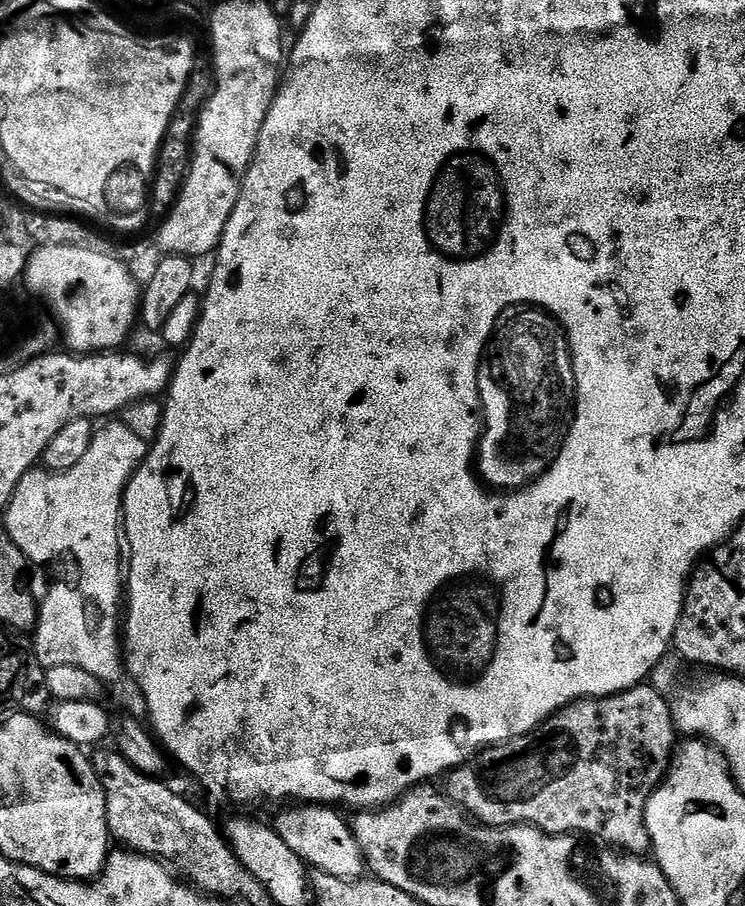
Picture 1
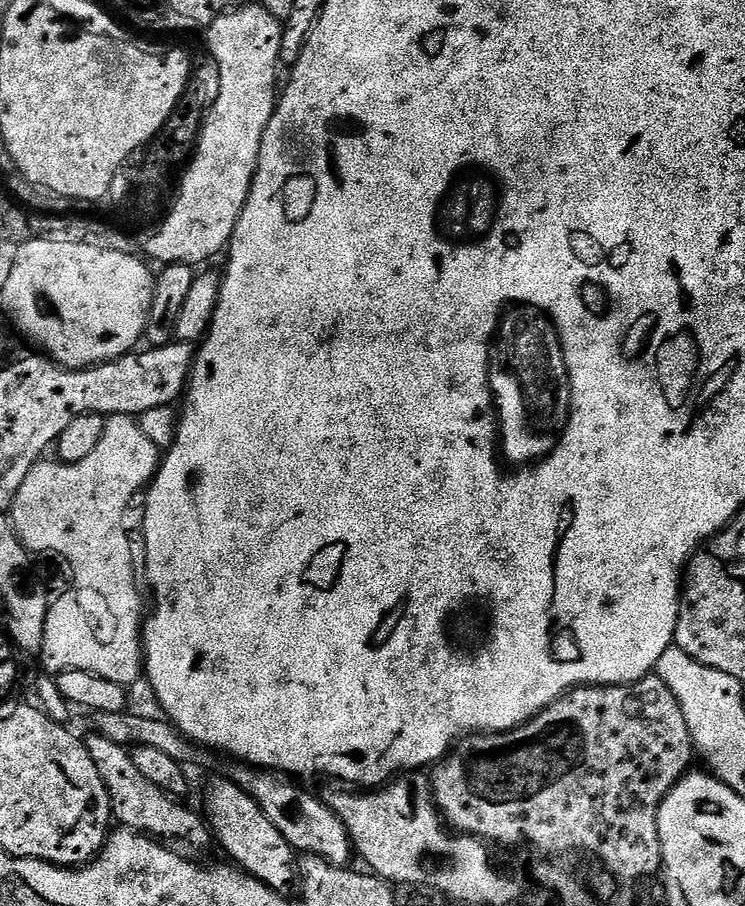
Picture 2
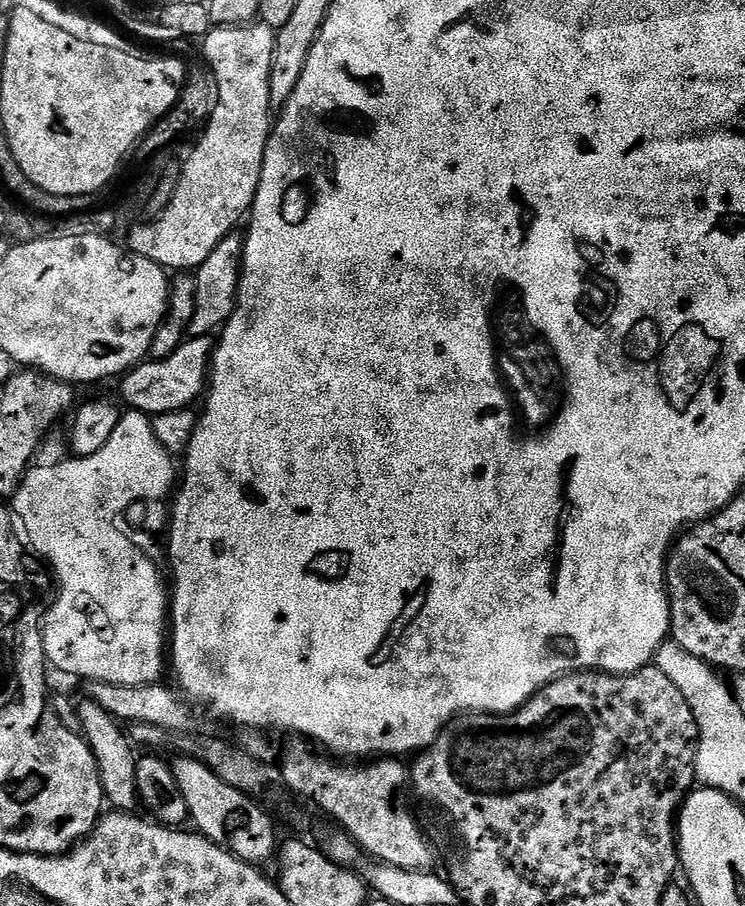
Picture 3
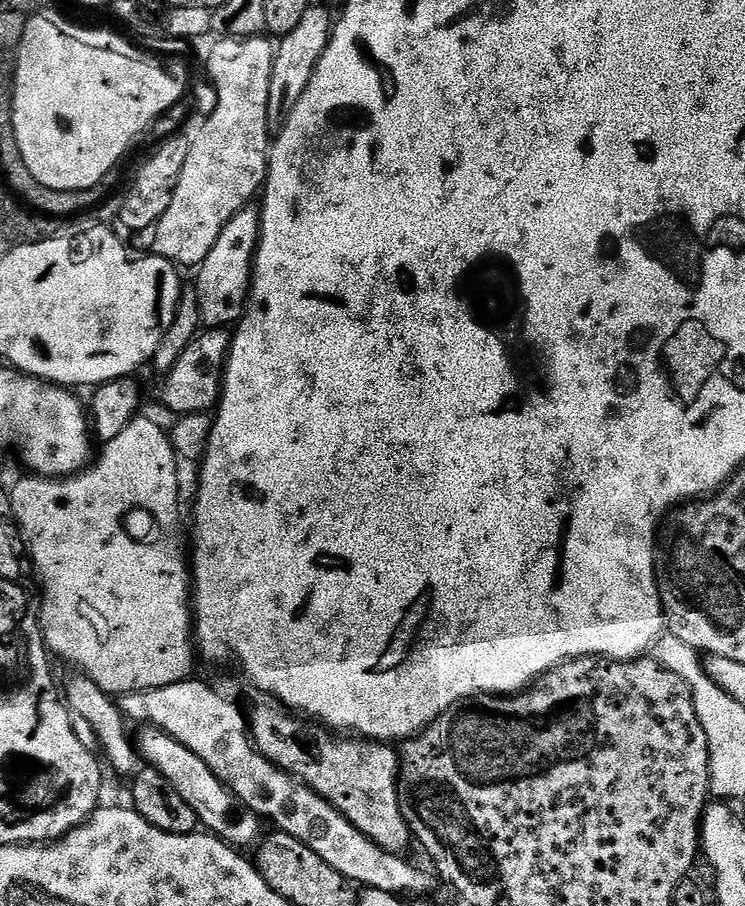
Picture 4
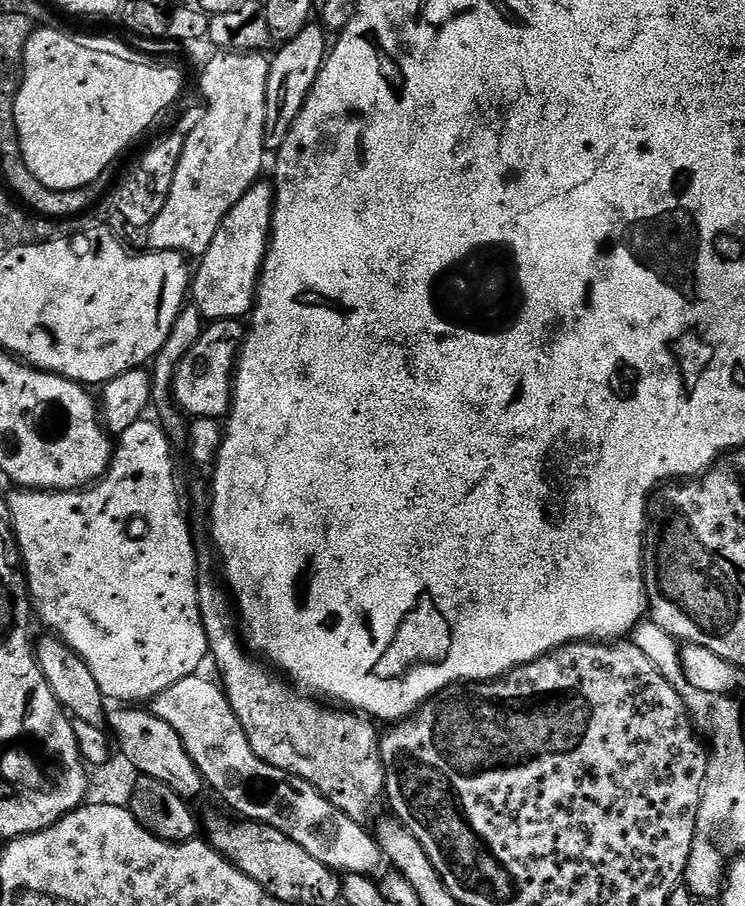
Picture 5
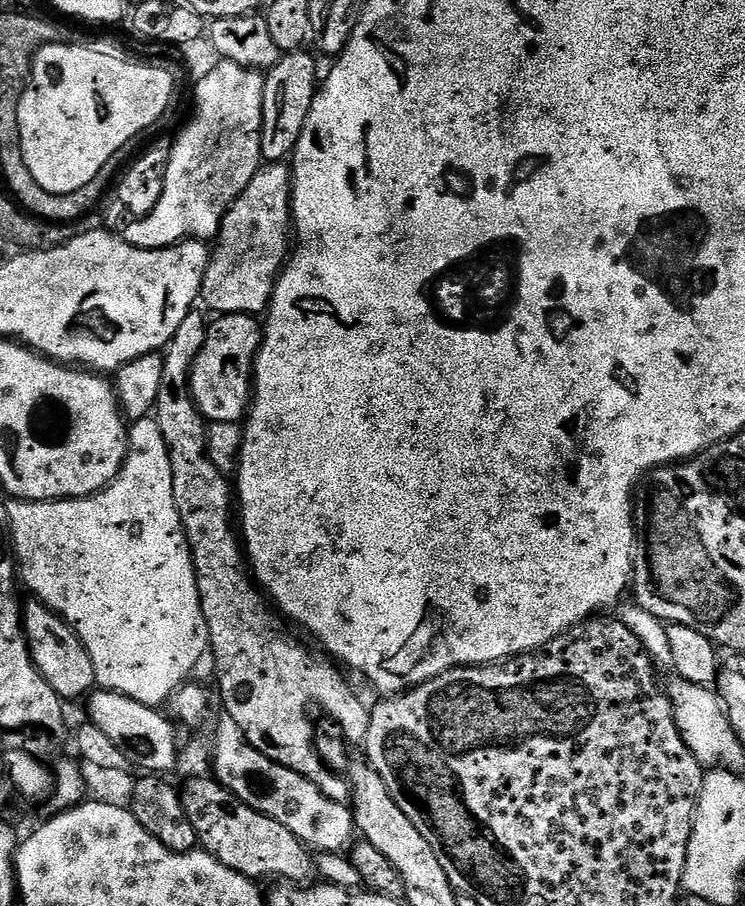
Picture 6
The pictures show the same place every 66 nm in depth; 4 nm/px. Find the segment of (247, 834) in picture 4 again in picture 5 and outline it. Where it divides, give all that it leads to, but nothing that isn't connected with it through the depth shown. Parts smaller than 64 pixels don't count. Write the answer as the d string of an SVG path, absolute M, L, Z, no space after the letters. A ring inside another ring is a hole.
M120 706L117 712L109 711L106 724L111 735L120 743L119 751L133 763L134 769L141 776L156 778L170 786L184 801L192 802L195 796L206 791L204 776L191 760L183 745L182 738L162 718L156 717L152 711L140 706Z

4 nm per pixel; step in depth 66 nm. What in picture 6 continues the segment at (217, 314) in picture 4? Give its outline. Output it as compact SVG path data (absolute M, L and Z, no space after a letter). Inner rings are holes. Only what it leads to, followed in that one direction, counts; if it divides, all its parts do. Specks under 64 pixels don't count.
M264 162L261 163L260 169L256 172L254 178L250 178L250 186L246 186L246 190L242 190L242 194L237 200L228 207L228 212L222 218L220 223L220 232L214 238L214 247L211 249L208 258L208 269L204 275L204 281L200 287L203 303L208 303L213 308L213 313L227 314L230 312L246 312L249 314L260 314L267 309L272 303L272 291L276 288L276 279L290 255L290 237L293 235L294 225L292 222L292 169L284 162Z

